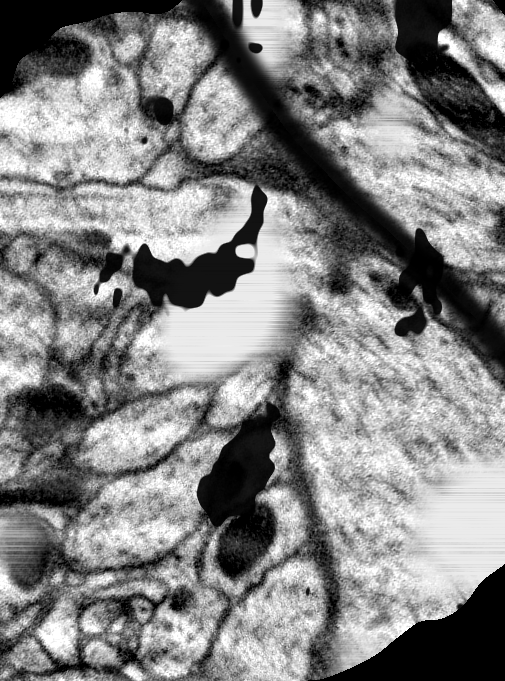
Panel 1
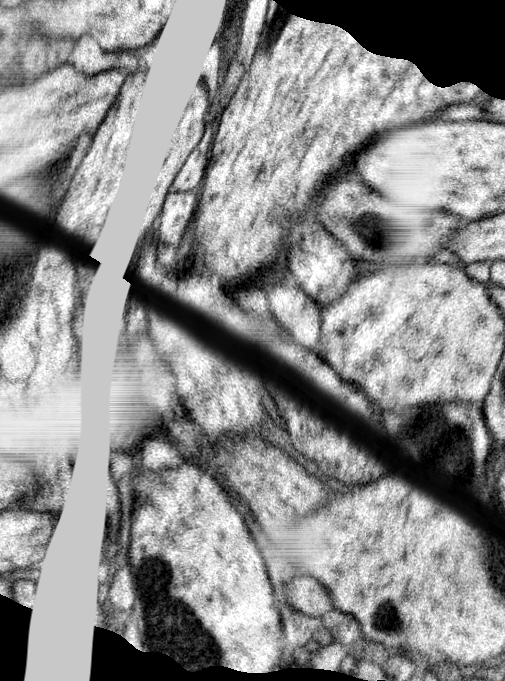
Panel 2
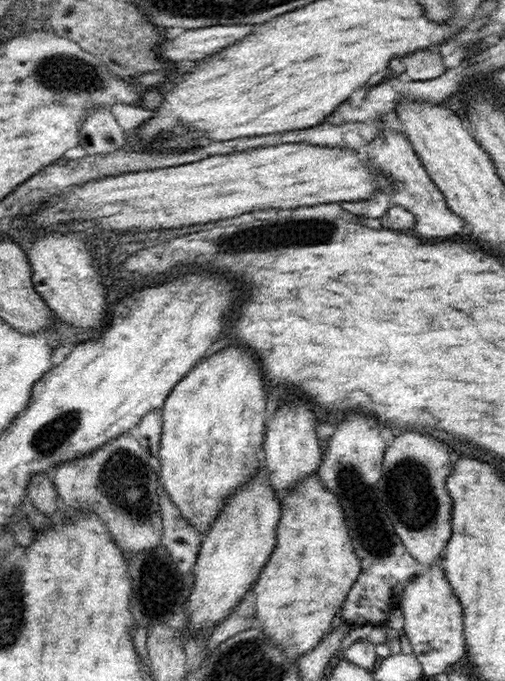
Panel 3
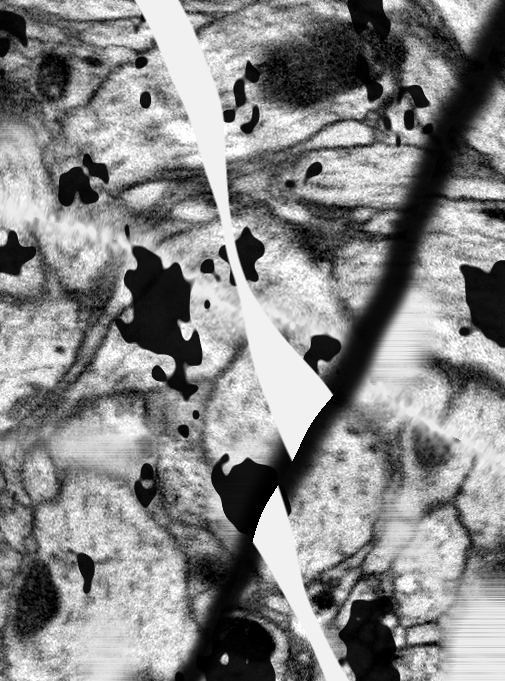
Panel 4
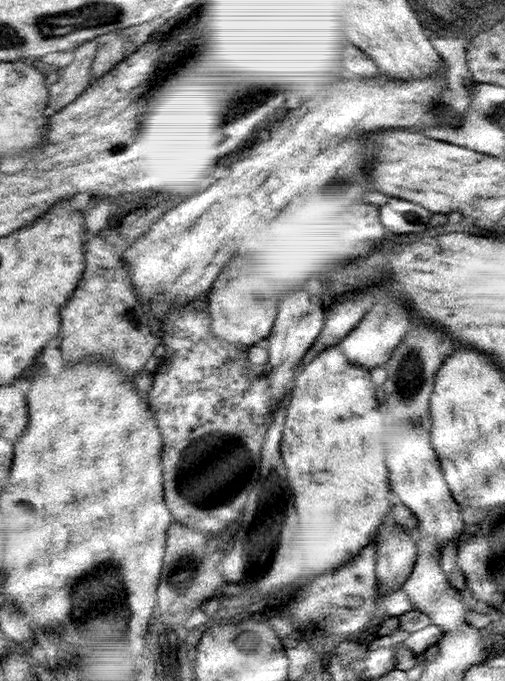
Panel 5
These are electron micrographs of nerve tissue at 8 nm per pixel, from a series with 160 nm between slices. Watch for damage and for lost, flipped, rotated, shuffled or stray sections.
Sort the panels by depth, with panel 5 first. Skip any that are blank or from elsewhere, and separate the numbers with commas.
5, 2, 4, 1, 3

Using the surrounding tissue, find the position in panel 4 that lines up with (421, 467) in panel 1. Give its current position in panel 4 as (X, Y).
(432, 289)

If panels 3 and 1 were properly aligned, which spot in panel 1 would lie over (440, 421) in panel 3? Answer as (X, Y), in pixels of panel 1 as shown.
(304, 531)

